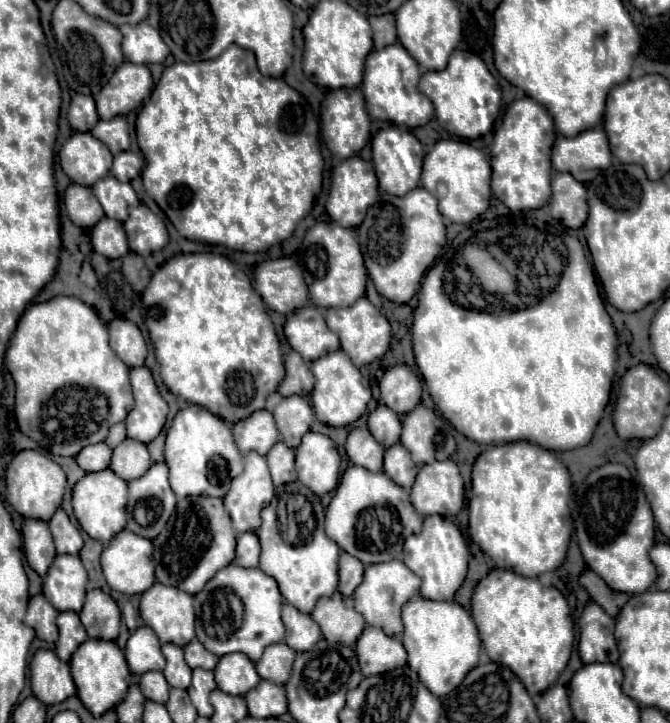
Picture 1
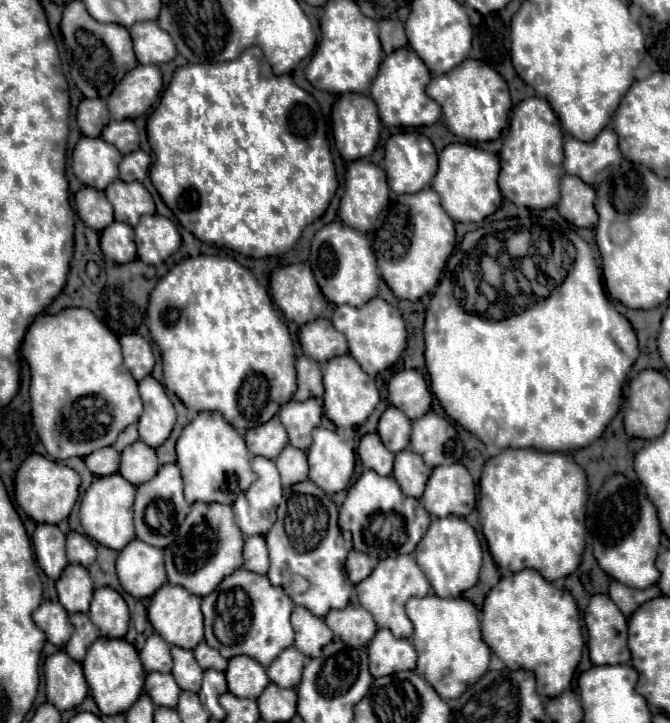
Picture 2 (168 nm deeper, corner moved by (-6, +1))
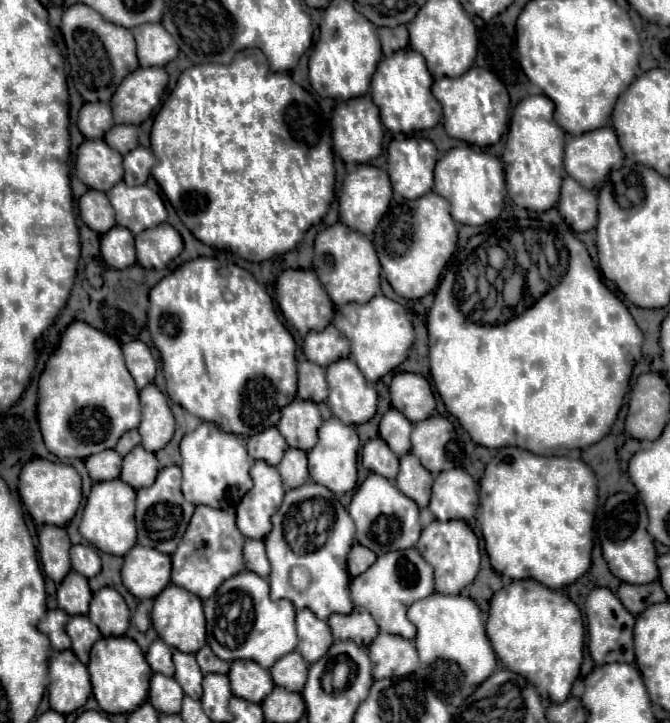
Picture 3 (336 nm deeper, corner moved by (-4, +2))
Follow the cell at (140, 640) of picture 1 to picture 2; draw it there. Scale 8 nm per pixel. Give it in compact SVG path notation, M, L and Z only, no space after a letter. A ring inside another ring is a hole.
M152 633L142 651L140 651L140 661L144 669L150 671L160 671L160 673L170 673L172 671L172 657L170 657L170 645L158 635Z

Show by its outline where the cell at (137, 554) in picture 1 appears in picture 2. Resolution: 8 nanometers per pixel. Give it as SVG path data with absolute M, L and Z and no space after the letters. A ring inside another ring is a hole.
M132 539L116 559L116 575L126 593L136 599L152 597L166 583L164 551L140 539Z

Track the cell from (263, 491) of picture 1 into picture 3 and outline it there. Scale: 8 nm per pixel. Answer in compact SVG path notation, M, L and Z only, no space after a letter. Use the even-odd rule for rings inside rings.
M262 460L254 462L250 476L254 480L254 488L238 506L236 524L246 538L264 538L272 528L272 514L282 504L284 488L278 470L270 468L270 464L262 464Z

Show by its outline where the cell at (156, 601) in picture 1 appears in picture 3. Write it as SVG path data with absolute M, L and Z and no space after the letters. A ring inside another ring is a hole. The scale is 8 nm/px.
M174 584L166 586L156 598L154 598L154 610L152 610L152 624L154 630L166 644L180 652L196 654L206 644L206 620L202 610L202 600L184 588L178 588Z

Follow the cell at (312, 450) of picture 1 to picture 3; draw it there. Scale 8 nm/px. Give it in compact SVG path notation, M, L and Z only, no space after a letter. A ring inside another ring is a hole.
M336 416L328 418L322 428L318 430L318 444L308 452L308 468L310 468L310 478L326 488L330 488L330 492L334 492L336 496L342 496L350 490L356 488L358 482L358 466L356 466L356 458L358 458L358 448L360 448L360 440L356 434L354 426L346 426L342 420L338 420Z

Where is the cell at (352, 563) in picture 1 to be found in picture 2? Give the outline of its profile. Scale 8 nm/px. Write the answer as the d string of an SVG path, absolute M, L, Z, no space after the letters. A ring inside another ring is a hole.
M350 551L348 553L348 559L346 559L346 573L348 573L348 579L352 581L352 585L358 585L360 581L364 581L374 569L374 561L360 553L360 551Z

